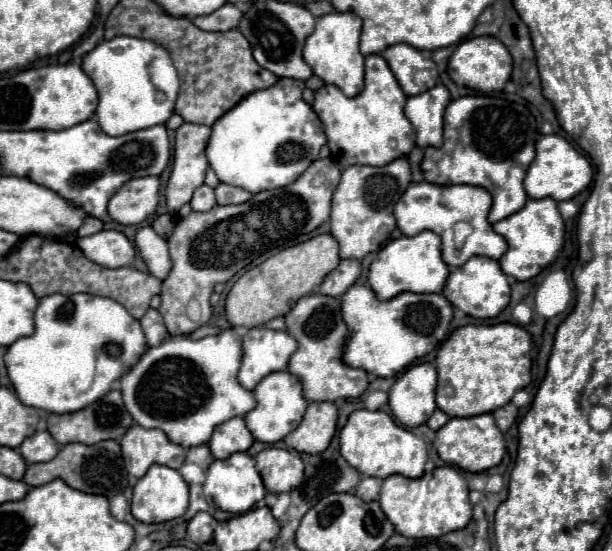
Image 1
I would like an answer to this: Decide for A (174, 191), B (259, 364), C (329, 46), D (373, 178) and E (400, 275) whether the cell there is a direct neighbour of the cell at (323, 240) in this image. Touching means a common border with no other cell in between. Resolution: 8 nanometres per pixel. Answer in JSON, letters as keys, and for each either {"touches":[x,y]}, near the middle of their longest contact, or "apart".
{"A":"apart","B":{"touches":[254,327]},"C":"apart","D":{"touches":[337,243]},"E":"apart"}

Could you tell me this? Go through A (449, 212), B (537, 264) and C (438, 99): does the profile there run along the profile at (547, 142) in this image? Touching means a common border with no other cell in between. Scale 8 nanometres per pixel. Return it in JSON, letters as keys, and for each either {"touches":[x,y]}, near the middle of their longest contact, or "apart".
{"A":"apart","B":{"touches":[545,197]},"C":"apart"}

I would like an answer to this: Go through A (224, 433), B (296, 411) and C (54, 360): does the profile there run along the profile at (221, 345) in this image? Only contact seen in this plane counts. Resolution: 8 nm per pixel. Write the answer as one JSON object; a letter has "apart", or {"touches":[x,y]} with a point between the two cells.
{"A":{"touches":[222,423]},"B":{"touches":[255,404]},"C":{"touches":[133,366]}}

